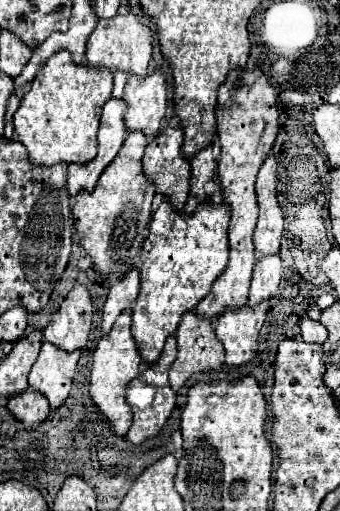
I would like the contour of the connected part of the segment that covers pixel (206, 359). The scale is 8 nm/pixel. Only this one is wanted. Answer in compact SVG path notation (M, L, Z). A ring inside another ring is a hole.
M188 310L182 316L176 340L178 356L170 366L170 386L174 386L174 392L188 382L192 372L220 368L224 362L224 346L214 334L212 320L198 316L194 310Z

